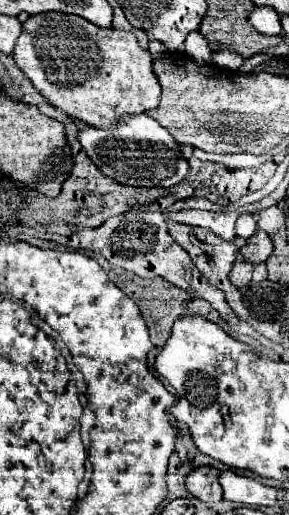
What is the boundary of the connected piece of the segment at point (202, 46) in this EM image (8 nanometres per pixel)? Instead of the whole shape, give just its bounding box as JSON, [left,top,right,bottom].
[186,31,212,63]

